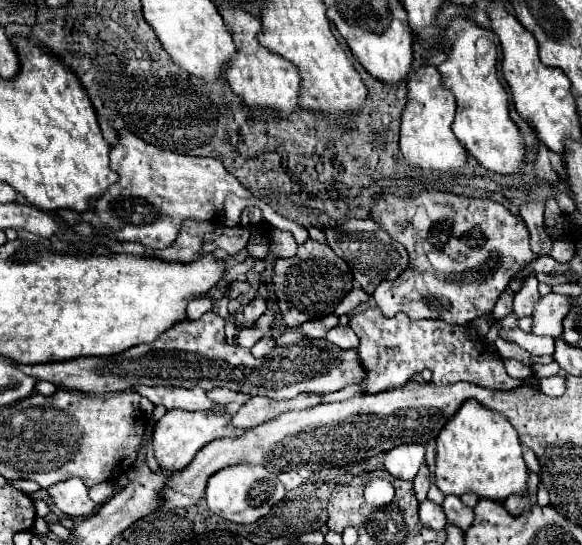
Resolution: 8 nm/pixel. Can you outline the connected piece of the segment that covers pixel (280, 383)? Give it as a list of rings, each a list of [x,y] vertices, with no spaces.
[[[207,311],[199,321],[185,319],[173,325],[155,343],[141,343],[113,357],[85,357],[71,359],[69,363],[45,363],[33,367],[19,365],[19,369],[57,387],[93,395],[129,391],[137,385],[171,385],[185,389],[199,385],[207,391],[213,387],[229,387],[231,391],[249,395],[291,399],[295,395],[339,391],[351,383],[361,383],[365,377],[355,349],[343,351],[327,339],[307,339],[297,331],[281,335],[277,347],[259,361],[251,351],[227,343],[225,319],[213,311]]]

